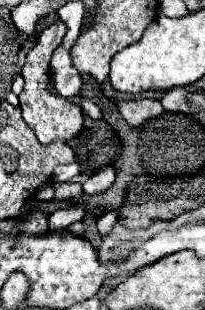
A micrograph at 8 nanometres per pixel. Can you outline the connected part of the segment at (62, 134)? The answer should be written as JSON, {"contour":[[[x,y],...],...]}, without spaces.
{"contour":[[[58,20],[56,24],[52,24],[50,28],[46,28],[34,48],[28,52],[28,58],[26,58],[26,64],[22,68],[22,78],[24,78],[24,92],[20,94],[20,110],[22,110],[22,118],[24,122],[34,130],[36,138],[40,140],[40,144],[48,146],[48,144],[54,144],[54,142],[68,142],[72,138],[76,138],[82,128],[84,128],[84,114],[82,114],[82,108],[78,104],[72,104],[70,100],[62,98],[56,88],[54,88],[54,82],[52,82],[52,76],[50,76],[50,58],[52,58],[52,52],[60,46],[62,38],[66,34],[66,26],[62,20]]]}

